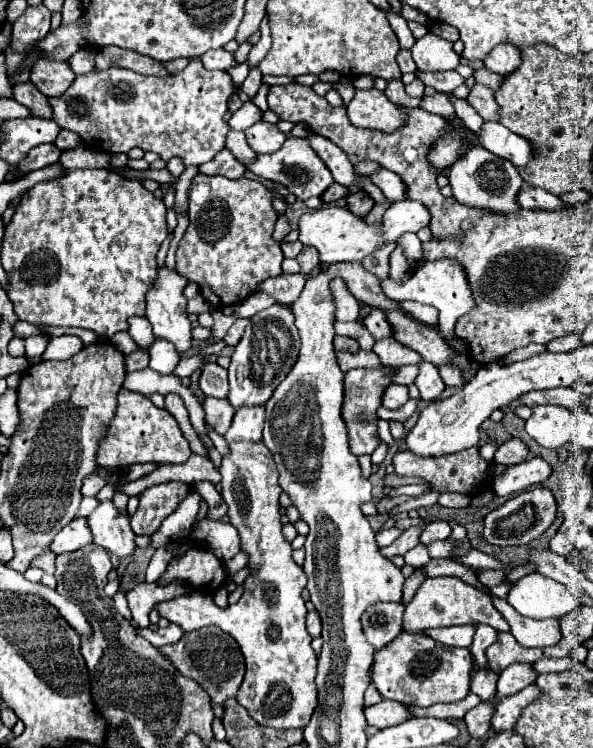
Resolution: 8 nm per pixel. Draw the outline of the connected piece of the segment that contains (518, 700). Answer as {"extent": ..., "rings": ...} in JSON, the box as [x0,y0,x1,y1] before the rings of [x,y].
{"extent":[492,684,540,732],"rings":[[[530,684],[526,686],[524,690],[512,694],[512,696],[506,696],[506,698],[500,698],[494,706],[494,714],[492,714],[492,728],[496,732],[502,732],[502,730],[510,730],[516,720],[520,718],[524,706],[528,706],[530,702],[534,702],[536,698],[540,698],[540,688],[536,684]]]}

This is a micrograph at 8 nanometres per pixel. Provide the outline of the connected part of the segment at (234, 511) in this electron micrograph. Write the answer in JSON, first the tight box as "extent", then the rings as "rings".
{"extent":[154,442,318,728],"rings":[[[232,442],[228,444],[228,452],[222,456],[222,464],[218,468],[222,480],[222,498],[228,504],[228,516],[230,524],[240,532],[242,538],[242,552],[250,554],[250,566],[252,576],[244,582],[244,594],[242,598],[228,606],[226,610],[218,608],[212,598],[204,596],[204,592],[192,592],[184,594],[172,600],[158,602],[154,608],[160,612],[160,616],[168,618],[168,622],[174,622],[182,626],[184,632],[192,632],[204,626],[218,626],[224,632],[228,632],[238,644],[246,658],[246,676],[238,690],[236,700],[248,710],[248,714],[262,726],[272,728],[304,728],[312,712],[318,704],[318,690],[316,690],[316,666],[318,656],[314,654],[310,642],[310,634],[306,630],[306,606],[302,600],[302,590],[306,588],[306,574],[304,570],[292,560],[292,548],[282,536],[282,524],[280,524],[280,506],[278,496],[282,488],[278,486],[278,470],[272,462],[272,454],[266,450],[264,442]]]}

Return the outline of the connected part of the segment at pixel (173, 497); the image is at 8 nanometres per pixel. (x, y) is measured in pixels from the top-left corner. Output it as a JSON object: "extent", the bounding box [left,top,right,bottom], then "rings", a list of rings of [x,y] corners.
{"extent":[132,482,190,536],"rings":[[[164,482],[152,488],[146,488],[138,494],[138,510],[132,516],[132,530],[136,534],[152,536],[164,518],[176,510],[176,506],[186,498],[190,486],[184,482]]]}

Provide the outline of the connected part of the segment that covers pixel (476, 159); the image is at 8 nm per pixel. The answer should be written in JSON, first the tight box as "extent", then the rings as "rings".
{"extent":[448,146,524,212],"rings":[[[472,146],[464,156],[460,156],[450,168],[448,168],[448,180],[452,186],[452,194],[460,204],[474,206],[474,208],[484,208],[484,210],[494,210],[494,212],[516,212],[520,206],[516,204],[516,194],[524,180],[520,178],[516,166],[512,162],[494,156],[492,152],[484,150],[482,146]]]}

